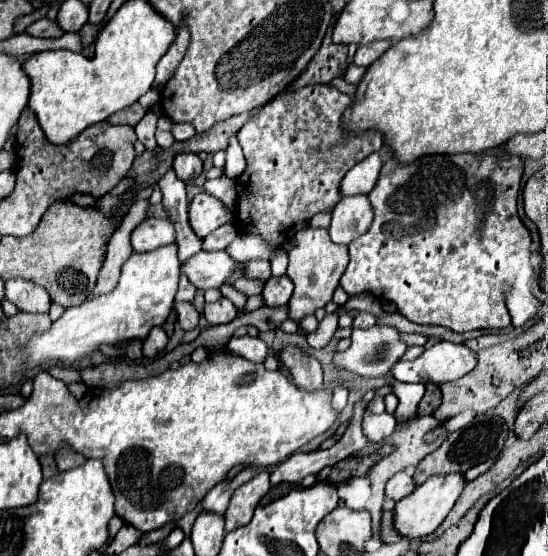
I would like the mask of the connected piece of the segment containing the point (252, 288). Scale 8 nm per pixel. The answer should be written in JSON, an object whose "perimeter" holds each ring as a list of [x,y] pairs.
{"perimeter":[[[241,276],[233,286],[235,286],[239,292],[243,292],[243,294],[253,296],[253,294],[261,294],[261,292],[263,292],[265,282],[261,282],[261,280],[253,280],[253,278],[247,278],[247,276]]]}

